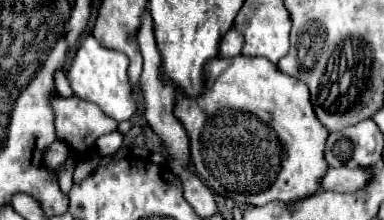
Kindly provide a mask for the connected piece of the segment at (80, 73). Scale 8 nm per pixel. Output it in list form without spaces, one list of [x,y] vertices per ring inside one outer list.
[[[89,35],[83,39],[79,51],[75,53],[67,79],[77,97],[99,105],[107,117],[121,123],[121,121],[129,121],[137,111],[137,101],[133,99],[133,87],[129,81],[127,67],[129,67],[127,55],[103,47],[93,35]]]

